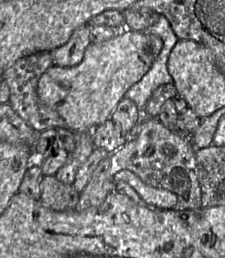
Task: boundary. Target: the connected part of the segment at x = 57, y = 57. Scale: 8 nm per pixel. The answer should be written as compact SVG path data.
M88 23L80 26L64 45L53 49L51 51L53 66L73 67L78 65L83 60L86 48L91 44L91 28L92 26Z

